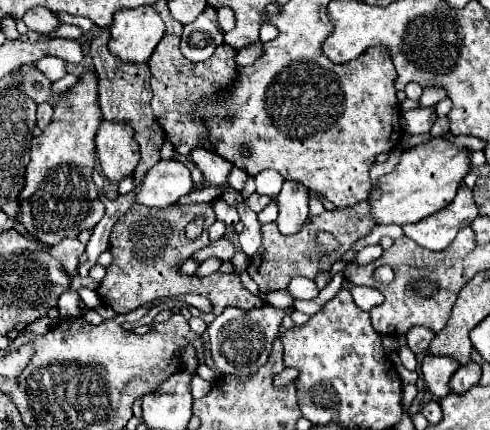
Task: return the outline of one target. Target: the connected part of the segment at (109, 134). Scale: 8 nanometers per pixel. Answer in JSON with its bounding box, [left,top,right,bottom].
[96,120,140,182]

